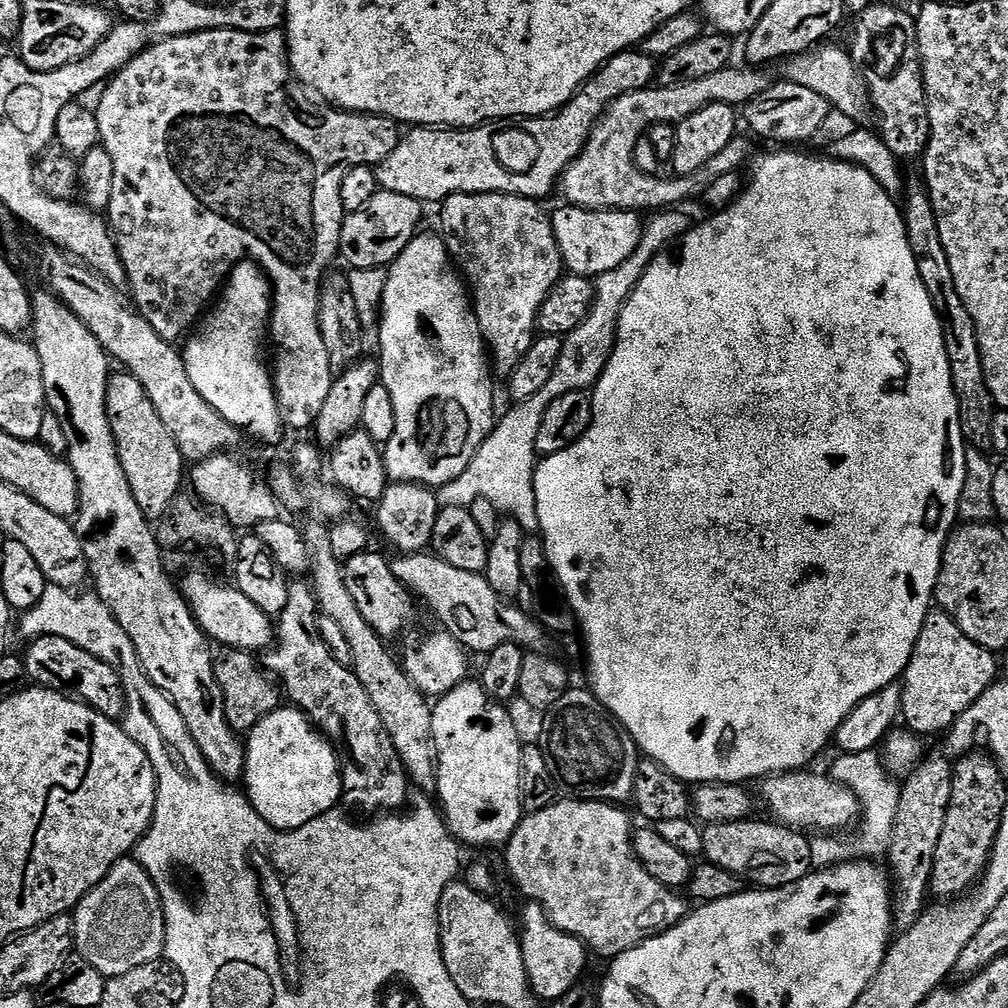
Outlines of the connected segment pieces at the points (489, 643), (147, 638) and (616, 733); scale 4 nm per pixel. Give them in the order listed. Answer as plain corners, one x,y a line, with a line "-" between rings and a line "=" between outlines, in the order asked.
427,551
404,554
396,559
400,560
393,559
391,561
396,577
404,583
405,588
412,593
413,597
420,599
421,596
424,599
425,606
436,615
436,620
440,623
437,625
443,631
452,635
469,653
480,652
479,654
487,654
503,643
516,643
521,648
534,652
545,651
545,629
541,628
539,622
529,615
527,611
524,613
522,609
515,608
512,605
515,603
509,602
505,597
496,593
490,586
488,579
481,573
458,570
456,567
450,566
450,562
446,562
434,554
429,554
=
43,291
31,293
30,340
42,362
42,386
46,386
47,411
54,418
58,418
58,426
62,426
62,444
64,448
68,447
66,459
72,467
78,486
80,506
76,510
74,527
82,542
91,583
96,583
95,595
99,596
100,601
110,610
110,614
114,614
118,626
126,630
126,638
134,642
134,650
150,682
158,690
165,692
174,702
178,714
182,714
182,722
186,722
190,738
194,738
202,758
206,760
213,774
225,782
239,781
244,774
245,745
238,733
226,722
224,695
212,669
213,649
208,649
210,641
192,617
192,610
188,607
188,601
184,599
181,589
177,585
175,588
171,578
164,573
165,557
156,541
153,525
148,517
142,514
138,502
134,502
130,482
126,482
126,474
118,458
112,423
106,414
110,357
98,342
98,338
90,334
82,318
74,314
74,310
66,307
52,291
=
569,687
568,691
550,706
546,715
543,717
544,724
548,729
544,736
548,739
546,743
546,755
550,774
555,778
557,785
564,788
569,797
574,800
601,800
604,804
615,804
624,806
631,801
632,790
634,788
634,774
637,766
640,765
641,757
632,735
629,734
602,706
602,702
587,687

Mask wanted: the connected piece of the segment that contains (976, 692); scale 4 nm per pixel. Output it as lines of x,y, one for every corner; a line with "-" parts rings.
929,610
902,677
900,714
907,731
924,738
935,732
947,733
953,722
991,684
997,683
996,660
989,648
970,642
970,638
962,634
960,627
945,612

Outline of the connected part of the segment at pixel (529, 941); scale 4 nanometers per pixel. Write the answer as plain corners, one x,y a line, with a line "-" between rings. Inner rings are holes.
531,902
523,905
524,913
518,920
518,935
522,962
526,966
526,978
532,987
537,1001
555,1002
562,1000
570,989
581,983
580,975
588,964
590,953
583,942
565,932
559,932
544,913
544,907

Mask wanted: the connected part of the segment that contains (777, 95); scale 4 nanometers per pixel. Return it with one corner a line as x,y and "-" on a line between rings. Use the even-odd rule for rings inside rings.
773,83
758,98
743,105
742,120
748,123
747,131
753,137
761,136
764,140
777,140
780,146
796,146
799,140
819,137
820,128
824,125
830,106
826,98
814,94
814,90
806,90
806,86

